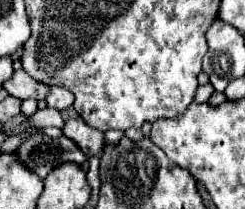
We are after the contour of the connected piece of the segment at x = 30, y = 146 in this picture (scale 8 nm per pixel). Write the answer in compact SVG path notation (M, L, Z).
M48 135L30 139L26 143L22 143L16 153L20 155L20 159L26 163L28 169L32 169L34 173L38 173L42 179L46 179L46 175L60 163L72 161L72 163L86 163L88 157L82 153L82 149L78 149L78 145L74 145L74 141L70 141L68 137L58 137L52 139Z

